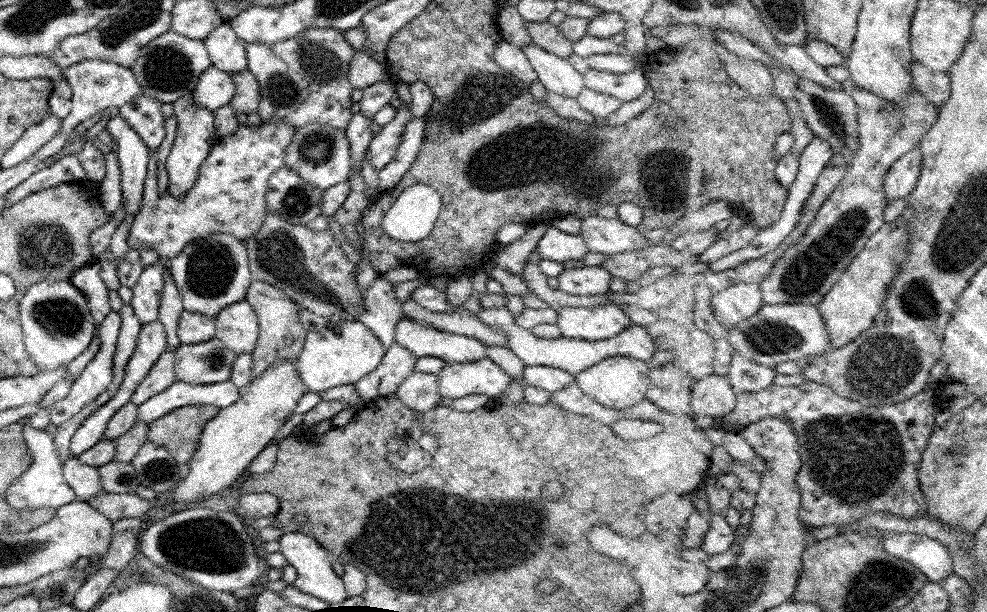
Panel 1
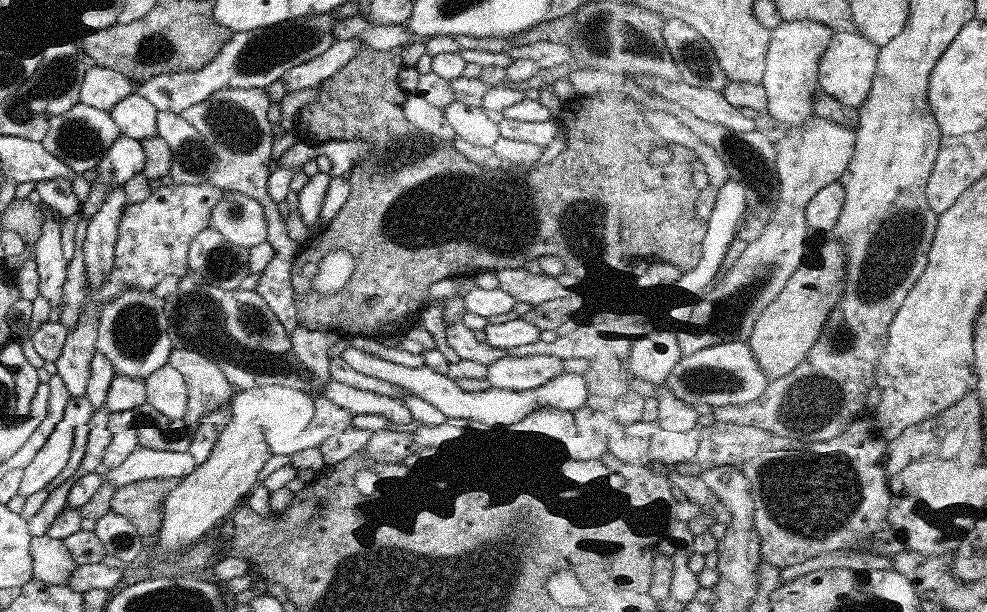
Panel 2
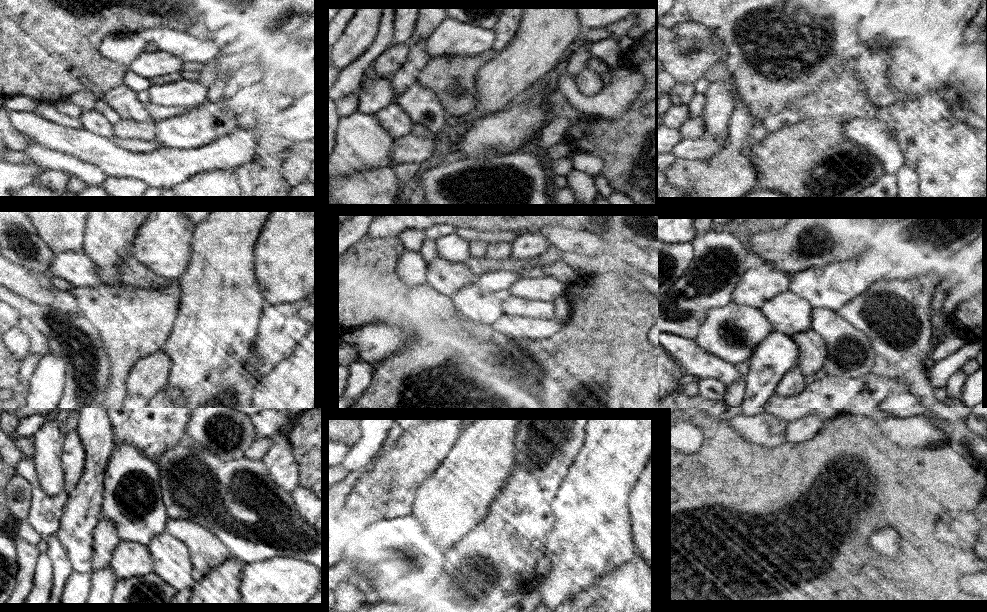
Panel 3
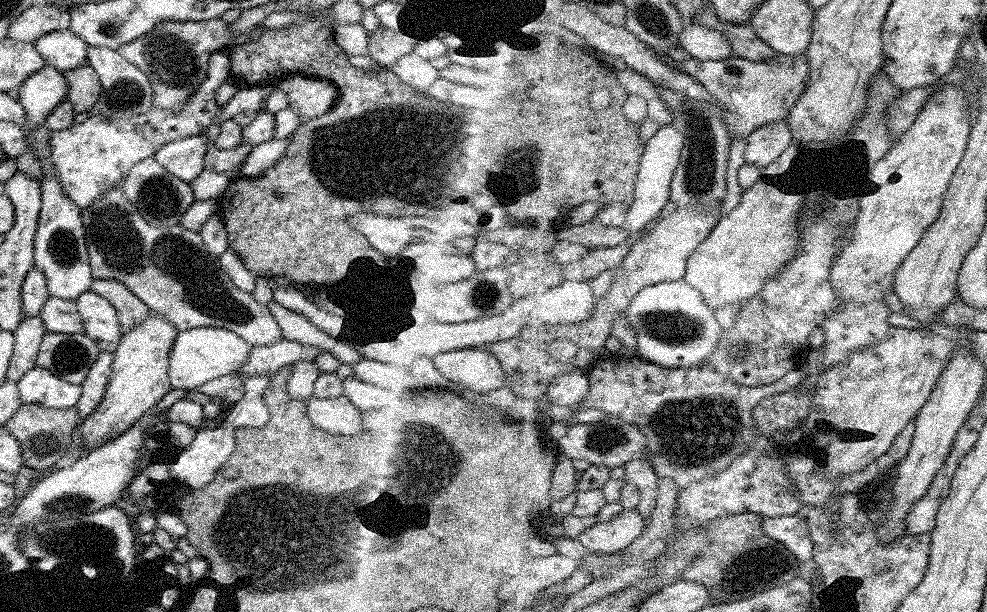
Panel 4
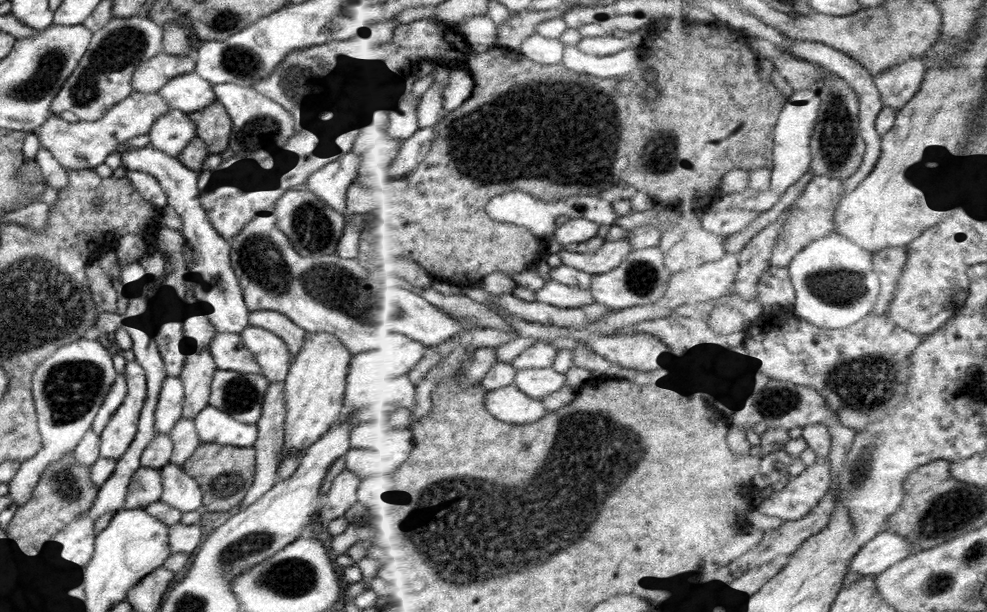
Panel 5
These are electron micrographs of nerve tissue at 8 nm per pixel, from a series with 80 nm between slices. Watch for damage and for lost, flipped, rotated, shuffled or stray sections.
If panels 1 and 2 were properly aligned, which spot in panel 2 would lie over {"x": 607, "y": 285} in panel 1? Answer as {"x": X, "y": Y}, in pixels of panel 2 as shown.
{"x": 530, "y": 336}

